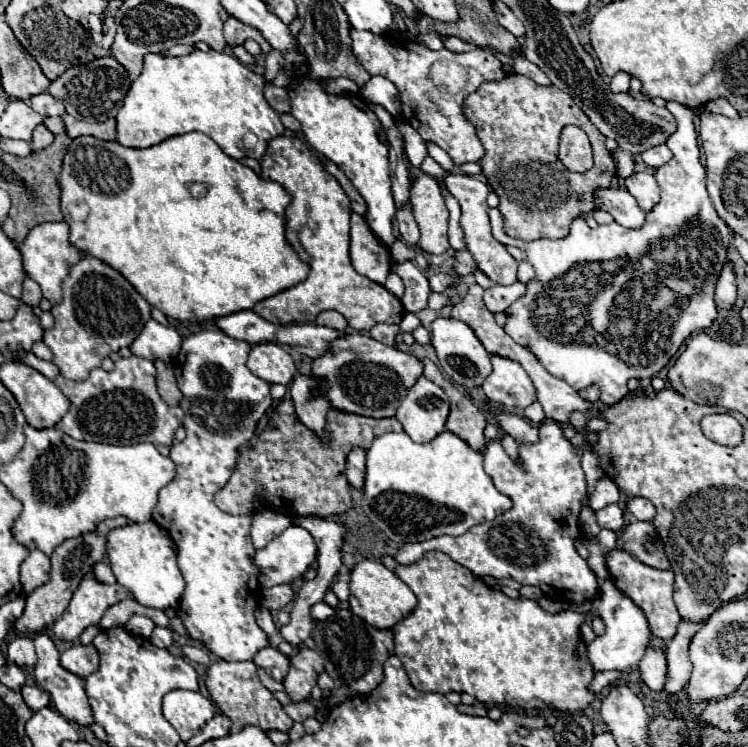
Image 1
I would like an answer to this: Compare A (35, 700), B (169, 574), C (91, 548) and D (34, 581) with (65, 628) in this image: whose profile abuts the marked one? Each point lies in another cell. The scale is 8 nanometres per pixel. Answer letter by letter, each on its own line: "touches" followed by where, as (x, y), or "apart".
A: apart
B: touches (125, 587)
C: touches (70, 598)
D: apart

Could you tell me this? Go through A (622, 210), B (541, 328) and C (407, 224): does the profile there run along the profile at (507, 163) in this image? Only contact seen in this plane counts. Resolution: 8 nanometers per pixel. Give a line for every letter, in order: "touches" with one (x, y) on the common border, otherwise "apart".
A: touches (596, 192)
B: touches (534, 238)
C: apart

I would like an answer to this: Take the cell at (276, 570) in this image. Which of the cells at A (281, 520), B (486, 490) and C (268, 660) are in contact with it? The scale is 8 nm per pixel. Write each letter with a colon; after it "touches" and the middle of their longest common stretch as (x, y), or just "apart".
A: touches (274, 538)
B: apart
C: apart

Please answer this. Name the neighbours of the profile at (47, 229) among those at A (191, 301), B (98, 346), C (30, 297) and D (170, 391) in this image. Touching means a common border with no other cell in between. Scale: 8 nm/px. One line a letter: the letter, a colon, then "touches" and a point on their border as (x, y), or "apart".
A: touches (70, 240)
B: touches (64, 279)
C: touches (37, 284)
D: apart

